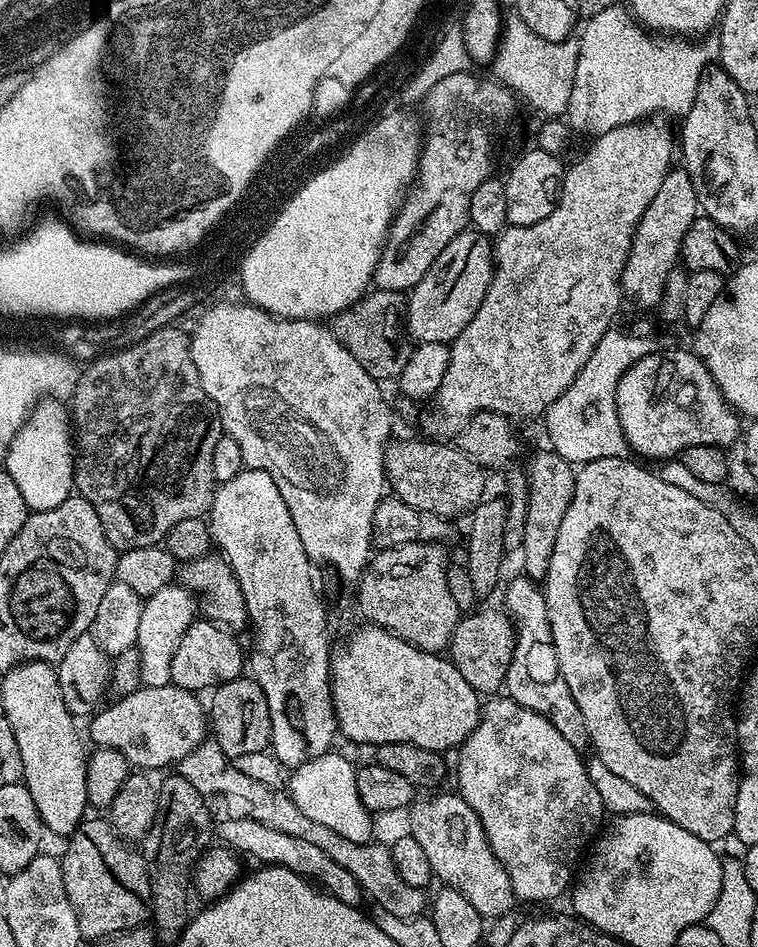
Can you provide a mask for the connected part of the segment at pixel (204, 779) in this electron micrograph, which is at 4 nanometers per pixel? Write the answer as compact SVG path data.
M205 739L204 743L198 745L193 752L186 754L186 758L182 758L179 762L178 772L179 775L186 778L186 782L190 782L190 786L194 786L194 790L198 790L198 794L202 794L202 798L213 817L225 820L250 818L254 822L262 822L262 826L270 826L274 830L279 830L282 834L290 834L294 838L303 838L304 841L310 842L313 846L318 846L318 850L330 854L330 858L334 858L334 862L338 862L338 866L346 866L346 870L350 870L350 874L354 874L354 878L358 878L365 897L369 901L373 900L374 903L380 904L376 906L379 906L383 911L398 914L398 918L414 918L415 916L425 915L430 904L429 893L418 886L410 886L410 882L406 882L402 878L402 874L398 874L398 866L394 866L392 850L387 843L367 842L359 844L352 842L340 834L336 834L329 827L306 818L306 815L298 810L298 806L292 801L287 791L280 788L268 788L262 782L258 782L258 778L250 778L250 774L246 774L243 768L238 768L235 763L230 762L229 757L225 756L223 750L217 746L215 739Z

